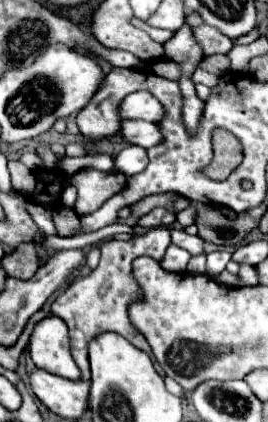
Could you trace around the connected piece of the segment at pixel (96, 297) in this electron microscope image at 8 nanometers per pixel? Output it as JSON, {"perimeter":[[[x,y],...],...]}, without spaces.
{"perimeter":[[[153,228],[143,236],[133,236],[127,242],[119,242],[119,240],[107,240],[101,244],[101,260],[97,264],[97,268],[85,276],[85,278],[77,278],[73,282],[69,282],[69,286],[63,290],[63,294],[59,294],[55,298],[55,302],[51,304],[51,312],[59,318],[65,320],[67,328],[69,328],[69,340],[71,340],[71,356],[75,360],[75,364],[81,370],[81,380],[89,380],[89,364],[87,364],[87,344],[103,334],[103,332],[115,332],[121,334],[123,338],[127,338],[133,346],[137,346],[139,350],[147,352],[149,356],[153,356],[149,342],[145,340],[145,336],[131,324],[127,308],[131,304],[129,296],[123,296],[125,292],[125,282],[127,282],[127,272],[131,270],[131,262],[137,256],[151,256],[151,258],[161,261],[163,252],[171,244],[171,234],[169,228]]]}

